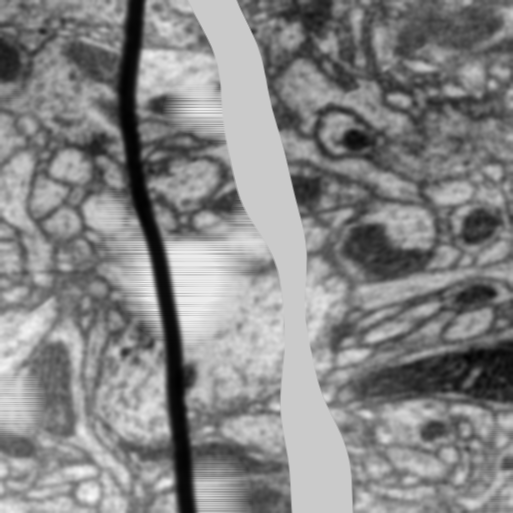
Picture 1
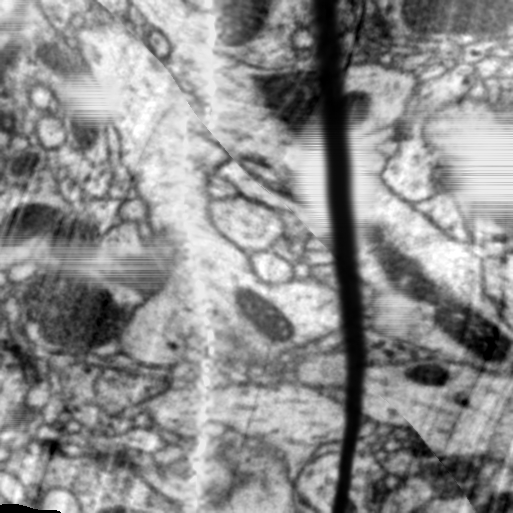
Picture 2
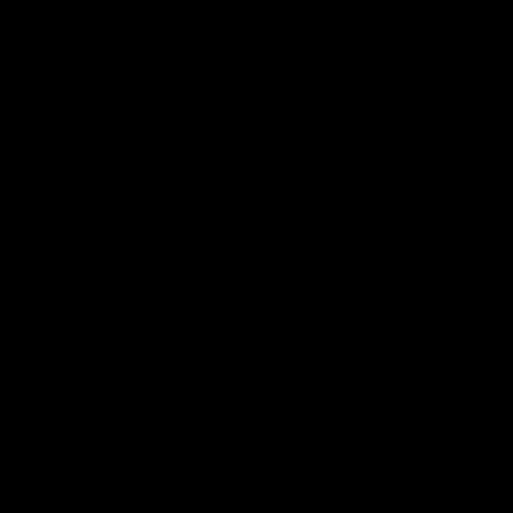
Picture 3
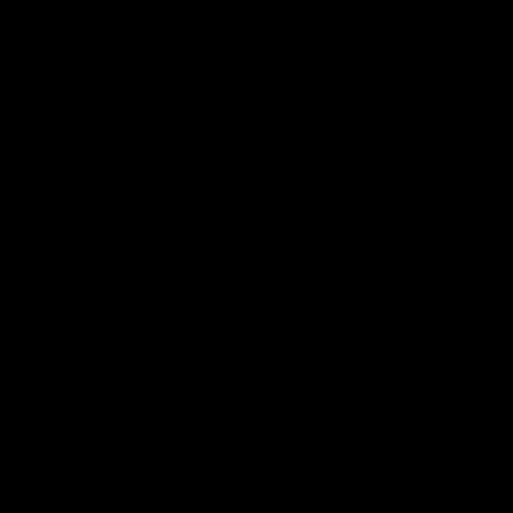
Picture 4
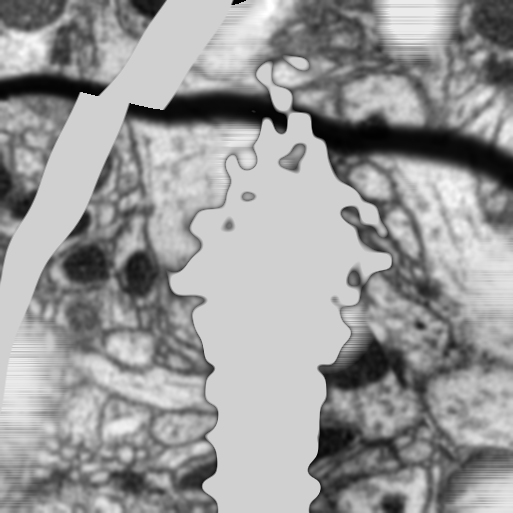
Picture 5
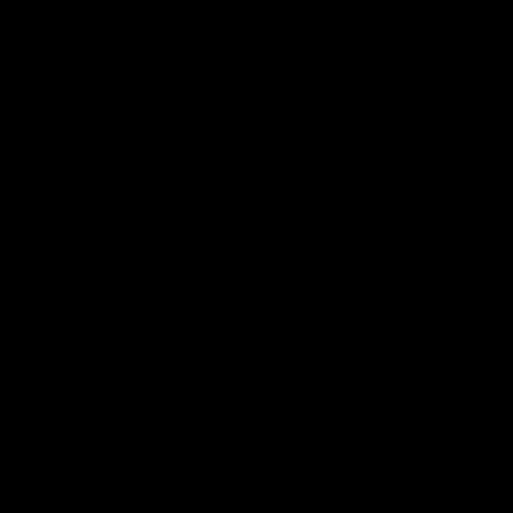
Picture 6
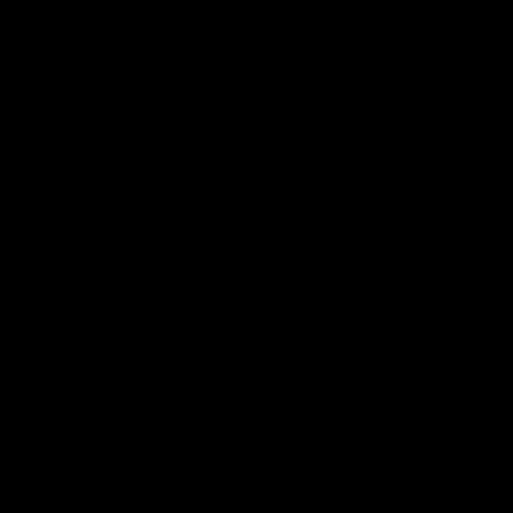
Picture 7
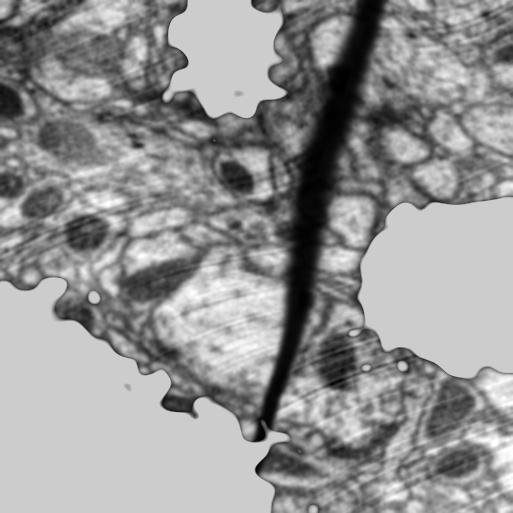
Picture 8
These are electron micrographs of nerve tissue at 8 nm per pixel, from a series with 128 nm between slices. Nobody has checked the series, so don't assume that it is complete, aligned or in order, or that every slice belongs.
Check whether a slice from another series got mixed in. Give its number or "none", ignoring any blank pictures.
none

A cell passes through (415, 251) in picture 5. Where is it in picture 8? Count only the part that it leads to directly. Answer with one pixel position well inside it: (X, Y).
(349, 218)

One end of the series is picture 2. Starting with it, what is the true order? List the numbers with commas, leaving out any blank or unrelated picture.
2, 5, 8, 1

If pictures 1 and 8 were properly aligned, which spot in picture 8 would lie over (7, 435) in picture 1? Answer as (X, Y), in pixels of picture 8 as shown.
(480, 446)

